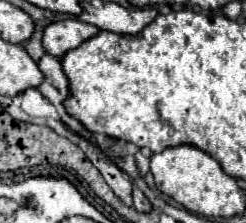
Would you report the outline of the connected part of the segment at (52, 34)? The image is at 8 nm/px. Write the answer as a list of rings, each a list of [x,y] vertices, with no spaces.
[[[73,18],[51,22],[43,30],[43,48],[47,54],[61,58],[67,50],[77,48],[81,42],[89,40],[97,32],[99,30],[93,24],[85,24],[85,22],[73,20]]]

